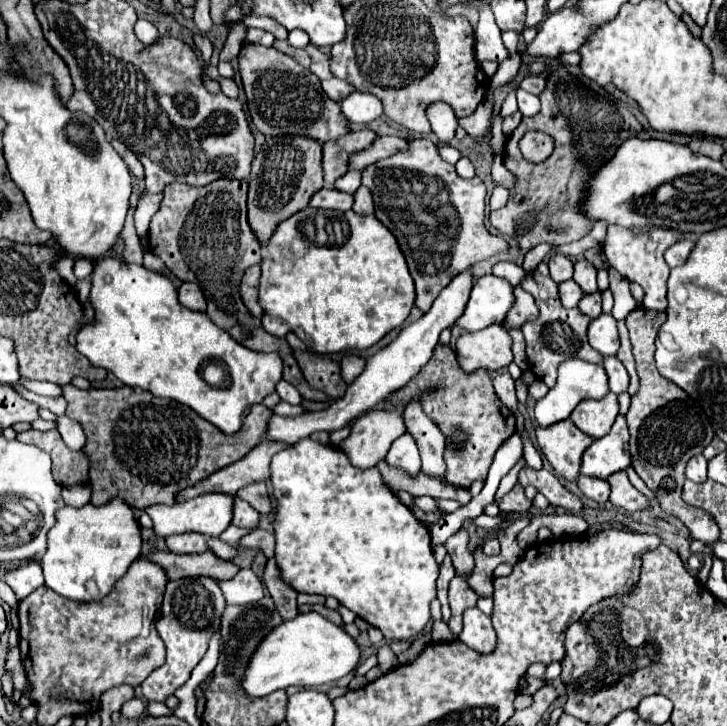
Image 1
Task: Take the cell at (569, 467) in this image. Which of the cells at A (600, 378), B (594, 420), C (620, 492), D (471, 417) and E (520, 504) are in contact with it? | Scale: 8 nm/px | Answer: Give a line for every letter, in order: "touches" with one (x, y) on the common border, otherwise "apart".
A: touches (552, 424)
B: touches (580, 429)
C: apart
D: apart
E: apart

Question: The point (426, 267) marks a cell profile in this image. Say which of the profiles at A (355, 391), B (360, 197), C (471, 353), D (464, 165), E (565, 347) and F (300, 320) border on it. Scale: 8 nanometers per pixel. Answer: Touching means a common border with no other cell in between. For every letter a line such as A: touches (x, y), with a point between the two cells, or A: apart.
A: touches (445, 287)
B: touches (371, 197)
C: apart
D: touches (461, 176)
E: apart
F: touches (401, 252)

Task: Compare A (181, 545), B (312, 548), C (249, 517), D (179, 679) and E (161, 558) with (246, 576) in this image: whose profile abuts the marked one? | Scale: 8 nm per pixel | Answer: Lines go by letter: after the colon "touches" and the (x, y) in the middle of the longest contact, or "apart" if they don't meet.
A: apart
B: apart
C: apart
D: touches (221, 592)
E: touches (230, 578)

